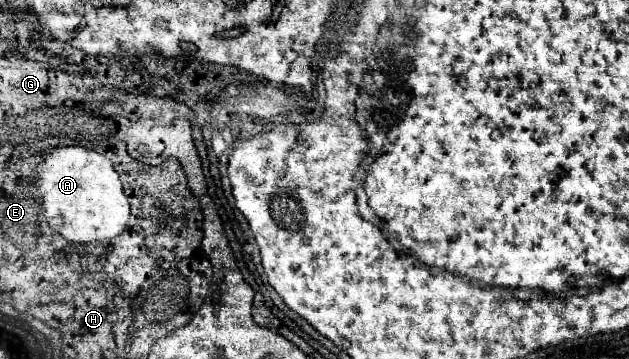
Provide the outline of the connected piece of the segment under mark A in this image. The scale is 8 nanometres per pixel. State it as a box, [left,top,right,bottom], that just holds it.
[32,146,130,242]

